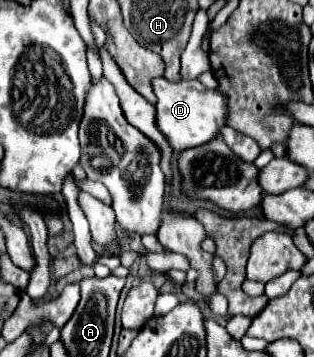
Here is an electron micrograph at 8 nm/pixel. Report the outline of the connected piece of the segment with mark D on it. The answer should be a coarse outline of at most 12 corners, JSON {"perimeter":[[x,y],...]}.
{"perimeter":[[154,78],[158,130],[176,152],[210,142],[226,98]]}

